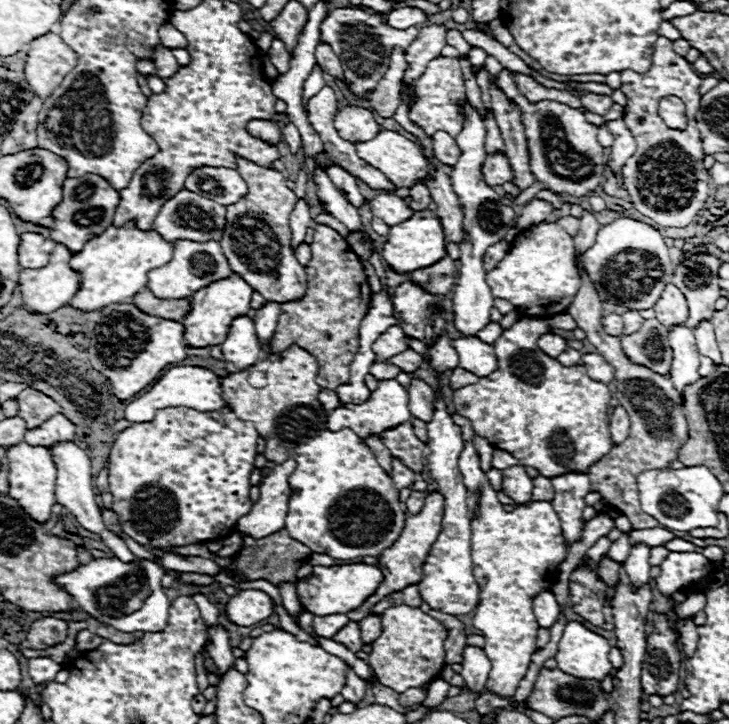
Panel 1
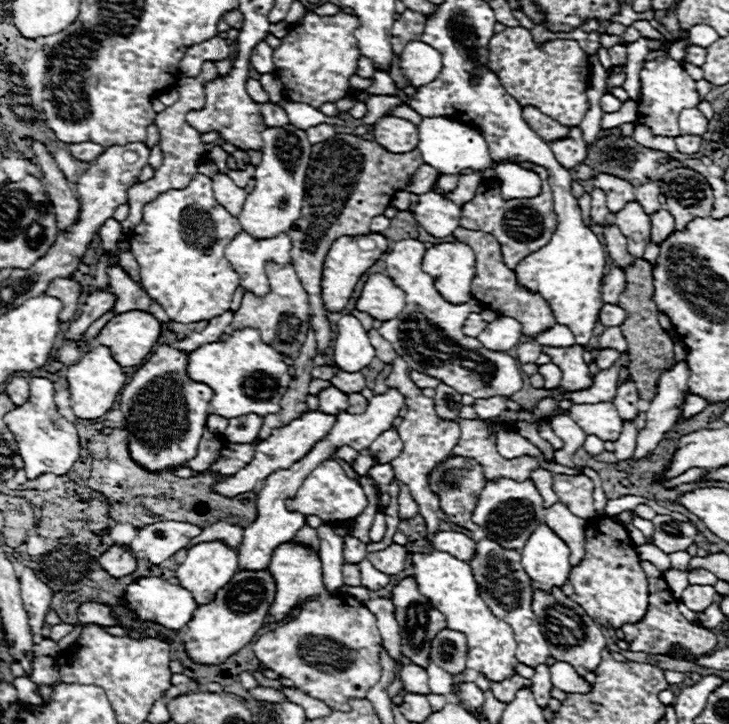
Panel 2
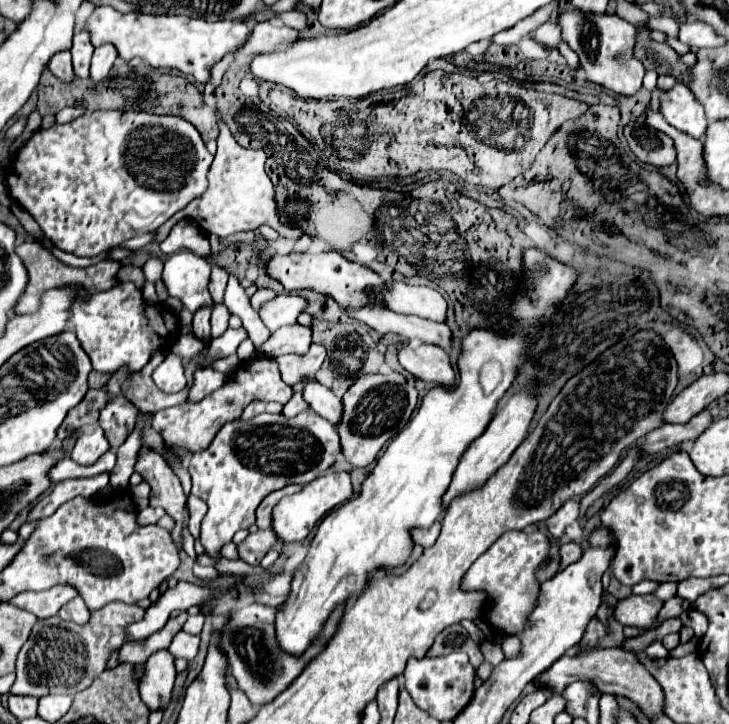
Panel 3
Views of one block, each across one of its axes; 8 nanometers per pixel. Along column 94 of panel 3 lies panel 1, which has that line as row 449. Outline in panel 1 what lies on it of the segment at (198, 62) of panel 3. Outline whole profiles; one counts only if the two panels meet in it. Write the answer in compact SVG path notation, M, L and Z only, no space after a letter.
M16 444L8 450L8 462L10 462L10 472L8 472L8 482L10 490L8 496L18 500L18 504L28 512L36 522L46 522L50 518L52 506L56 504L54 488L56 488L56 466L52 462L52 456L46 448L32 446L32 444Z

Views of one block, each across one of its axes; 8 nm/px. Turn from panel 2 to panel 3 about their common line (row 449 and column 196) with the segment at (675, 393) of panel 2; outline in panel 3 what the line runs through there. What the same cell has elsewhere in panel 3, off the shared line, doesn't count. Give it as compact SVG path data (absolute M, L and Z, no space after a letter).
M178 632L168 650L174 654L174 658L194 660L194 656L198 654L198 644L200 644L200 636Z

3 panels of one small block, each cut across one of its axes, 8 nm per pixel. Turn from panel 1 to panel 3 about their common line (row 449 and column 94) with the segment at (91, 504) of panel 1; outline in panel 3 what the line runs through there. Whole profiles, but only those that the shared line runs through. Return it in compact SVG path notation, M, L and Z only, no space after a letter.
M102 44L100 48L96 48L94 58L92 58L90 78L100 82L104 76L108 76L108 72L110 72L116 58L118 58L118 52L116 52L114 44Z

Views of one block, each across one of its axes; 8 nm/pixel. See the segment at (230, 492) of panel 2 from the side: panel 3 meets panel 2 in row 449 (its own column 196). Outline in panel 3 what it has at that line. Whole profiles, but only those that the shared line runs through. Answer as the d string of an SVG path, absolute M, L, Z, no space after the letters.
M176 252L164 262L162 280L170 296L184 302L184 308L196 312L204 306L212 308L214 302L208 292L210 262L190 252Z

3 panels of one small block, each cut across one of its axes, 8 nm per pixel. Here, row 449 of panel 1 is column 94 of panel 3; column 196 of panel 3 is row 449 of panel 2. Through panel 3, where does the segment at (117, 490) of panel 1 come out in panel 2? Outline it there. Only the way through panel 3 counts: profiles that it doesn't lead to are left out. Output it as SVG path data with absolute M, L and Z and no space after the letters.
M160 344L156 352L136 370L130 378L130 382L122 388L120 394L120 410L124 412L124 426L128 430L128 442L130 442L130 454L132 458L146 466L148 470L166 470L172 466L182 466L184 460L190 460L196 456L196 448L200 442L200 436L204 434L204 424L208 418L208 406L212 400L212 388L194 382L188 372L188 354L182 350L176 350L168 344Z

